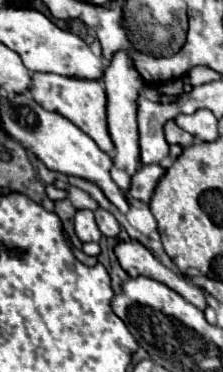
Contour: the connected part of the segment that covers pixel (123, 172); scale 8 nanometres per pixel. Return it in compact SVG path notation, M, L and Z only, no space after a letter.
M125 50L115 52L111 58L105 76L103 76L105 88L107 88L107 122L109 122L109 134L115 144L115 158L113 158L113 168L111 168L111 178L113 182L121 188L121 192L129 192L131 176L141 170L141 158L139 158L139 140L137 140L137 96L139 90L143 88L143 80L139 72L135 70L129 54Z

